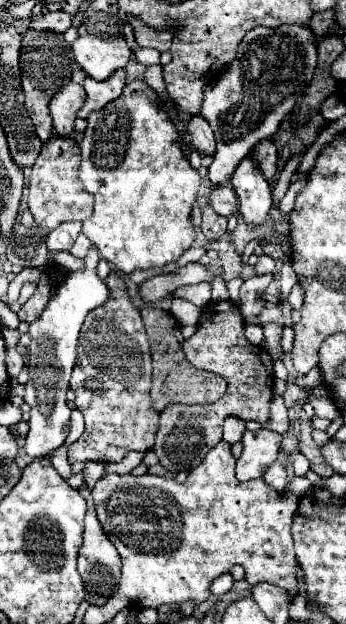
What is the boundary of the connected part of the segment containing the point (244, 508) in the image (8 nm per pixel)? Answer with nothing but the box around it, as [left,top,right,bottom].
[92,440,298,608]

